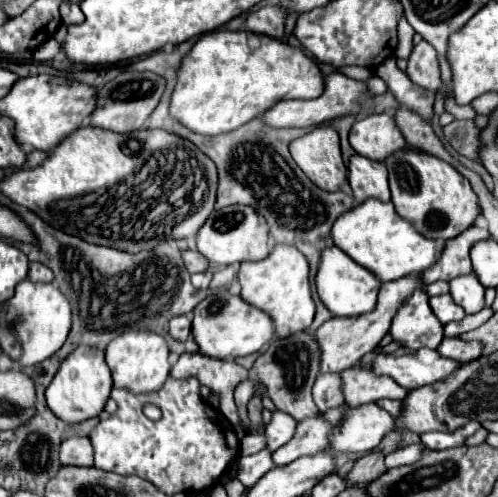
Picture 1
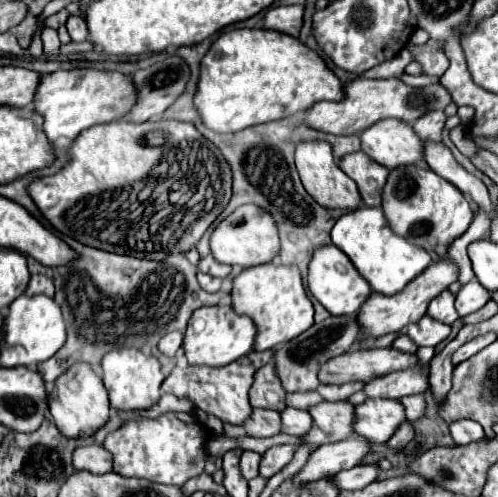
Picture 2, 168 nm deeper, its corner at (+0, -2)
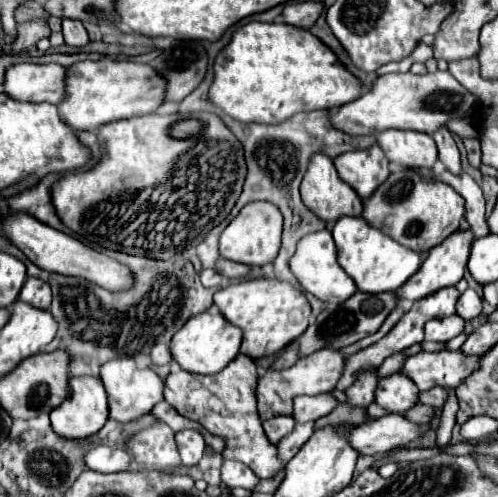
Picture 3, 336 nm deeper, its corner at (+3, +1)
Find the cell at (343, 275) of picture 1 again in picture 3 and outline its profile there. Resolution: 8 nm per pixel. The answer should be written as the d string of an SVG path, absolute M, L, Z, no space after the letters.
M329 228L319 230L317 234L307 234L305 238L301 238L293 258L289 260L289 266L293 270L293 276L301 284L301 288L305 292L313 294L315 298L323 300L323 302L341 304L349 296L353 296L357 292L355 282L345 274L345 270L337 262L337 250L335 250L335 242L331 238L331 230Z

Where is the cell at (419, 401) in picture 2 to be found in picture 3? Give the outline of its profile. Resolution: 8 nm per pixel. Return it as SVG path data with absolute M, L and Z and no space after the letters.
M437 386L437 388L431 388L431 390L427 390L427 392L421 392L419 394L419 402L421 404L433 404L433 406L437 406L437 408L441 408L443 404L445 404L445 398L449 396L449 388L441 388L441 386Z

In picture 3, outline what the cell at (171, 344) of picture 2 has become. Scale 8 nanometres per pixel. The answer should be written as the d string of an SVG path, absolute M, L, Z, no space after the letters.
M157 344L157 346L153 346L153 350L151 350L151 360L153 360L155 366L169 364L169 362L171 362L169 346L167 346L167 344Z

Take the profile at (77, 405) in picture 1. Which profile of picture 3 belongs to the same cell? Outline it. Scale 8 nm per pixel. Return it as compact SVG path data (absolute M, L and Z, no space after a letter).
M71 378L71 394L51 412L51 426L65 438L87 438L107 422L107 392L97 378Z

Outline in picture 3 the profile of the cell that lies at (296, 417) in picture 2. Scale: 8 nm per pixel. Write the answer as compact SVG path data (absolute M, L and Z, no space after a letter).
M323 392L317 396L297 396L293 418L297 422L317 420L321 416L327 416L337 406L339 406L339 400L331 392Z

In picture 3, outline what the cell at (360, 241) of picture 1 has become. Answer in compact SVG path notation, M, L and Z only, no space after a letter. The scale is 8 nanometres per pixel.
M343 216L333 226L333 240L337 246L339 266L353 278L357 290L361 292L393 292L399 290L421 266L421 254L393 242L381 230L369 226L361 216Z

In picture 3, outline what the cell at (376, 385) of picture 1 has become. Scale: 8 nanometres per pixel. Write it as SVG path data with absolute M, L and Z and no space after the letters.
M443 350L443 352L419 352L405 360L401 372L409 376L419 392L425 392L435 386L457 388L473 370L479 368L481 356L465 354L461 350Z

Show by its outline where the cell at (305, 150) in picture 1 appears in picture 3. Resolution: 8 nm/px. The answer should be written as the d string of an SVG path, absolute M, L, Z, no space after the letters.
M315 154L311 158L311 164L301 182L301 198L303 198L303 204L313 214L317 214L323 222L329 222L329 224L333 224L341 216L361 216L361 210L363 210L363 202L357 196L357 192L349 184L341 182L341 178L335 172L333 160L327 158L325 154Z

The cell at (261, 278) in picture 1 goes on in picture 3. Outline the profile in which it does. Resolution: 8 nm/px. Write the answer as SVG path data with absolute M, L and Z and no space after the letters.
M259 278L231 284L229 288L215 292L213 304L219 308L223 318L227 318L227 322L231 322L233 326L237 324L241 328L241 352L253 360L277 354L287 344L297 340L307 330L311 316L311 306L307 298L291 284L281 282L277 278Z

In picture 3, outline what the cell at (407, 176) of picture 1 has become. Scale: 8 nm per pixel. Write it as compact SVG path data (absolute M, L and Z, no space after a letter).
M409 168L391 172L389 178L363 200L363 218L383 234L389 234L401 246L417 250L419 254L441 244L449 234L461 228L463 198L447 184L425 180Z

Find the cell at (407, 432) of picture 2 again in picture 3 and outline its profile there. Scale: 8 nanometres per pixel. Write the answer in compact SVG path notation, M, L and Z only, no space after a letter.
M415 404L411 410L405 412L405 416L407 416L411 422L427 424L427 422L435 416L435 406L421 406L421 404Z

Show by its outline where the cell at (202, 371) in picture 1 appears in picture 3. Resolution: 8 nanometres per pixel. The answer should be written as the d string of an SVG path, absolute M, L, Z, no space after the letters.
M239 354L231 360L221 372L211 376L191 374L185 370L175 370L165 380L165 400L185 418L199 422L205 430L225 440L225 450L221 452L225 460L237 460L249 466L259 478L273 478L273 474L285 470L285 462L277 458L277 448L269 442L263 432L257 402L257 366L245 354Z

